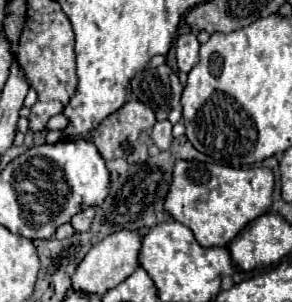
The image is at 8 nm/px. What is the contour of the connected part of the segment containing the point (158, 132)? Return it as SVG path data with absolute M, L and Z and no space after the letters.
M158 121L156 125L154 125L154 129L152 129L152 139L154 139L154 143L156 143L156 147L160 149L160 151L166 151L166 149L170 149L170 145L172 145L172 123L170 121Z

